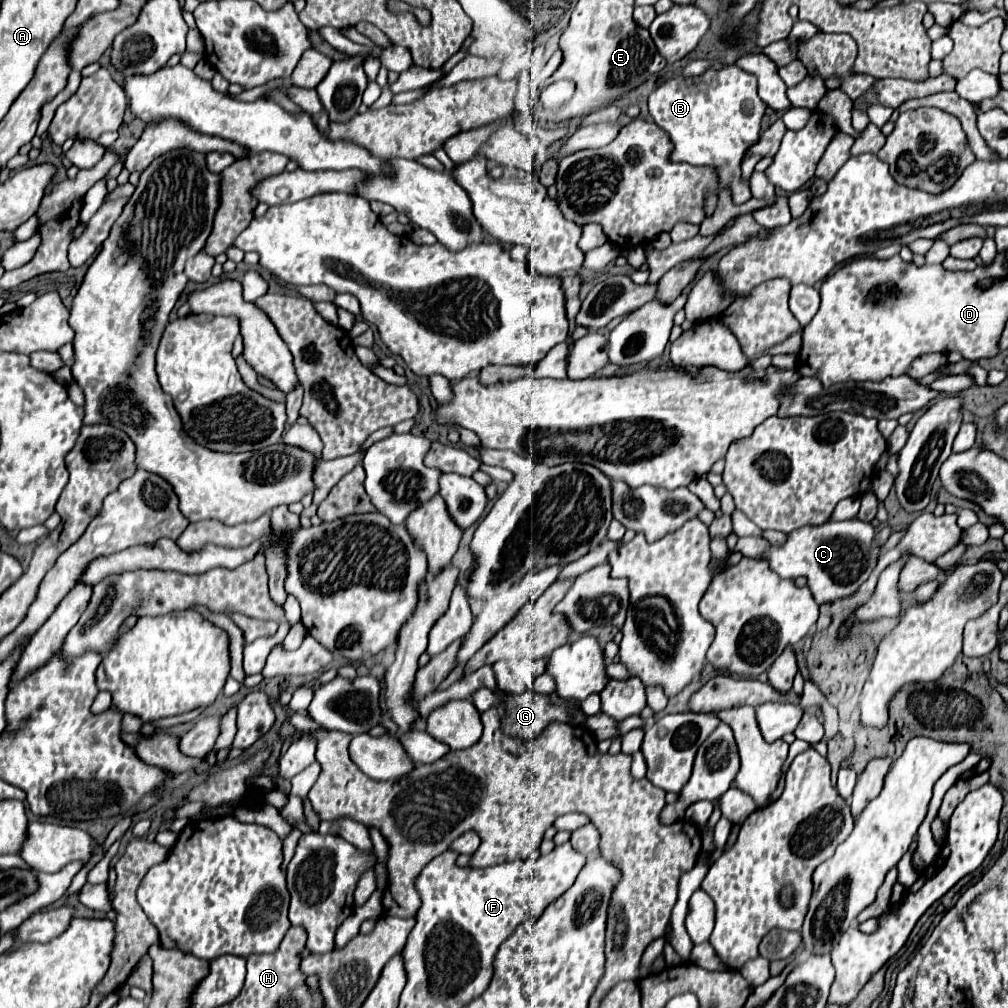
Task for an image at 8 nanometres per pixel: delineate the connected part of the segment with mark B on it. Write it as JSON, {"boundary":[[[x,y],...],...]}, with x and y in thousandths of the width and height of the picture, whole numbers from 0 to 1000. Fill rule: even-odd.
{"boundary":[[[721,64],[715,70],[699,70],[693,76],[664,78],[644,94],[644,112],[648,120],[664,132],[670,144],[668,158],[711,168],[713,184],[709,191],[699,197],[699,215],[707,213],[713,189],[719,186],[725,188],[729,203],[745,197],[743,182],[735,178],[733,164],[743,146],[753,140],[753,126],[759,108],[761,106],[751,94],[751,78],[731,64]]]}

